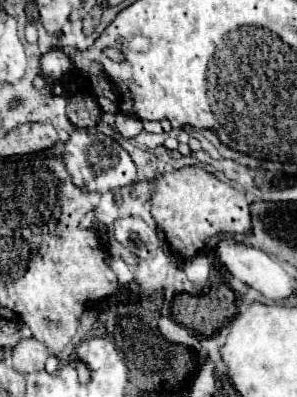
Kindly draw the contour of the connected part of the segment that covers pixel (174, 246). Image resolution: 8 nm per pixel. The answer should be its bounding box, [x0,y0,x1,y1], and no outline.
[134,166,252,260]

